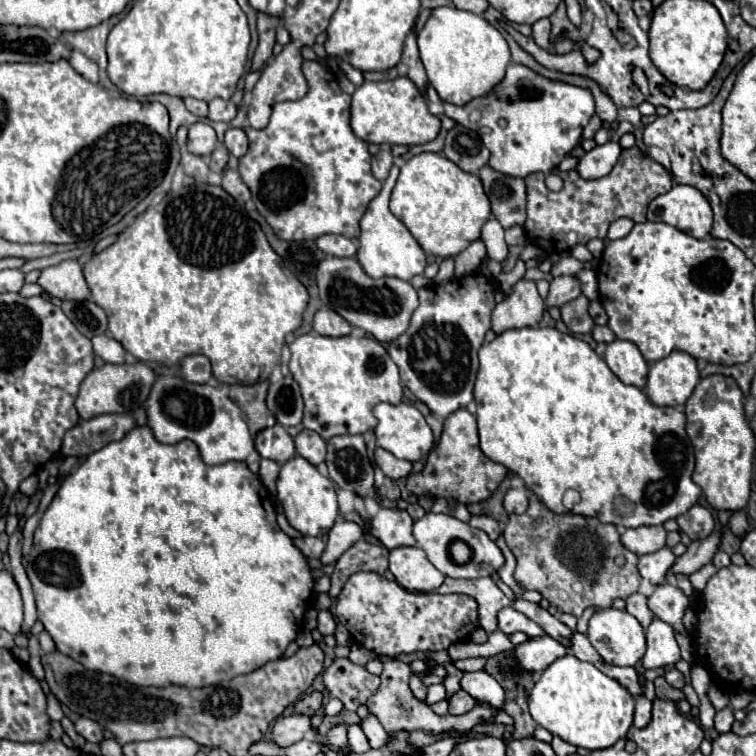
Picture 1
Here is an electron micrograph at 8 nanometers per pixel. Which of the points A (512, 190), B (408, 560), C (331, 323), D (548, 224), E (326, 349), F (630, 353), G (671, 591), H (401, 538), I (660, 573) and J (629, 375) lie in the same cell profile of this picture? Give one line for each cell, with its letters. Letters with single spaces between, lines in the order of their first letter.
A
B
C
D
E
F J
G
H
I

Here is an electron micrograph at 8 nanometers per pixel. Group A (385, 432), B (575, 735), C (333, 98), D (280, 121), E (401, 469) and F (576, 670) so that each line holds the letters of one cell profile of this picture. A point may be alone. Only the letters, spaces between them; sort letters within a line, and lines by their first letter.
A
B F
C D
E

